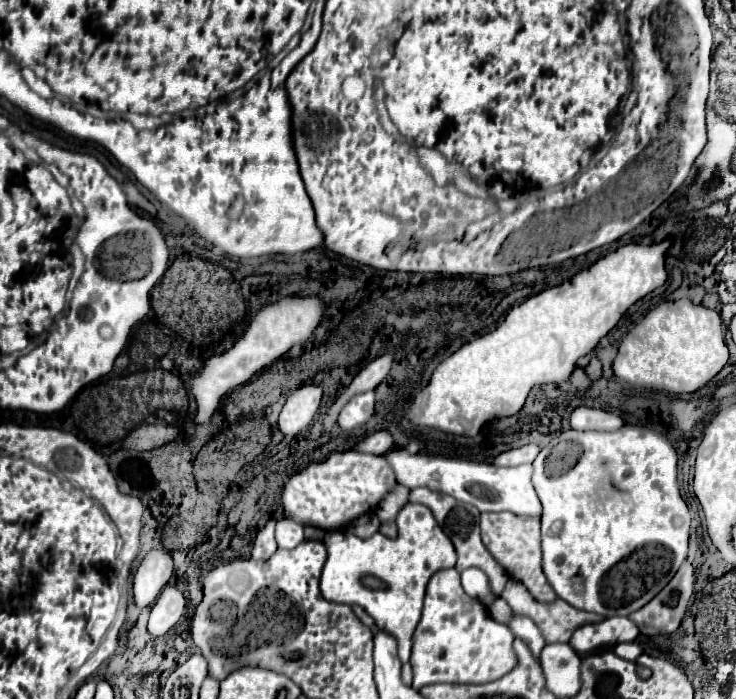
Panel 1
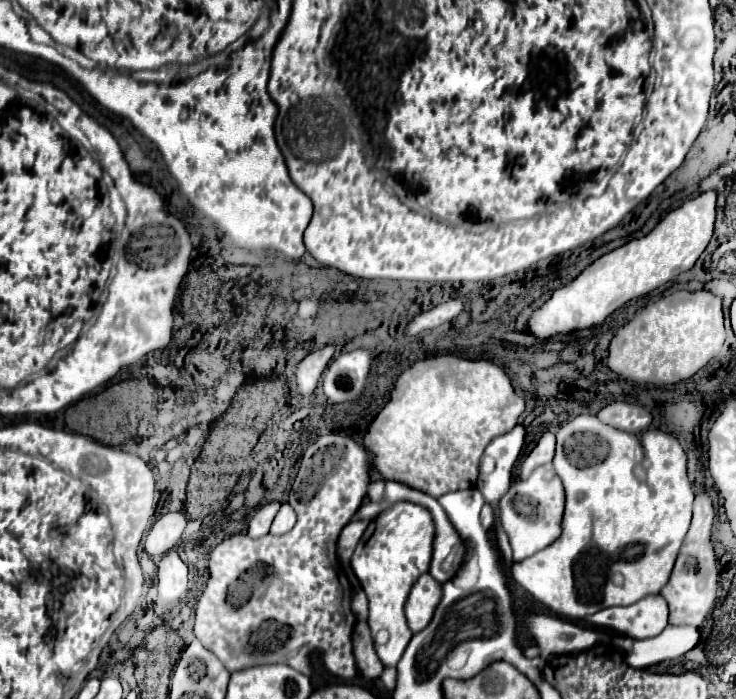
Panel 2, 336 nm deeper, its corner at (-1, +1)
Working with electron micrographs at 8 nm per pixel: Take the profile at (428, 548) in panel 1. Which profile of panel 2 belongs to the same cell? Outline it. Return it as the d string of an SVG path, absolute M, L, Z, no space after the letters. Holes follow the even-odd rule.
M398 503L368 525L354 551L352 569L368 597L370 631L374 637L380 629L386 629L390 635L386 643L374 643L376 655L384 665L396 667L412 637L404 617L404 603L414 581L430 569L432 539L434 523L430 513L414 503Z

